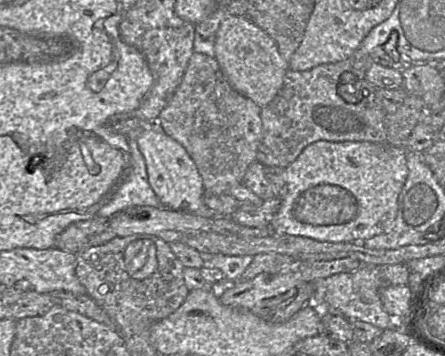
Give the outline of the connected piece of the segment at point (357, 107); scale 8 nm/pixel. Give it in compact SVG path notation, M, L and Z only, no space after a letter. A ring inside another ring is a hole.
M359 47L340 62L305 71L288 69L277 95L261 108L263 129L257 161L264 166L286 168L307 146L319 140L386 142L386 113L378 104L377 87L366 79L372 63L368 51Z

